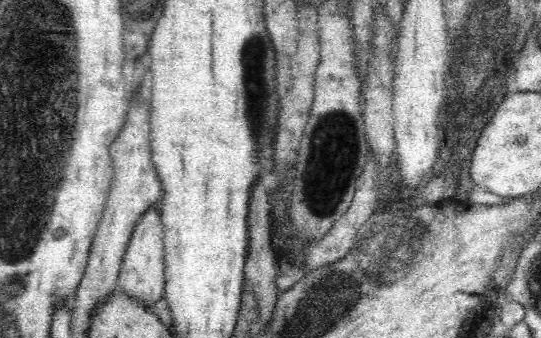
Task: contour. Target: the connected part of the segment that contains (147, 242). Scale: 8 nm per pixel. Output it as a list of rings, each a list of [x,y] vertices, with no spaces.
[[[158,204],[150,205],[144,211],[144,215],[138,219],[138,223],[132,231],[132,237],[128,241],[128,249],[122,259],[118,275],[117,283],[120,285],[120,289],[132,299],[137,299],[150,308],[154,303],[160,301],[165,289],[163,237],[163,225],[158,212]]]

